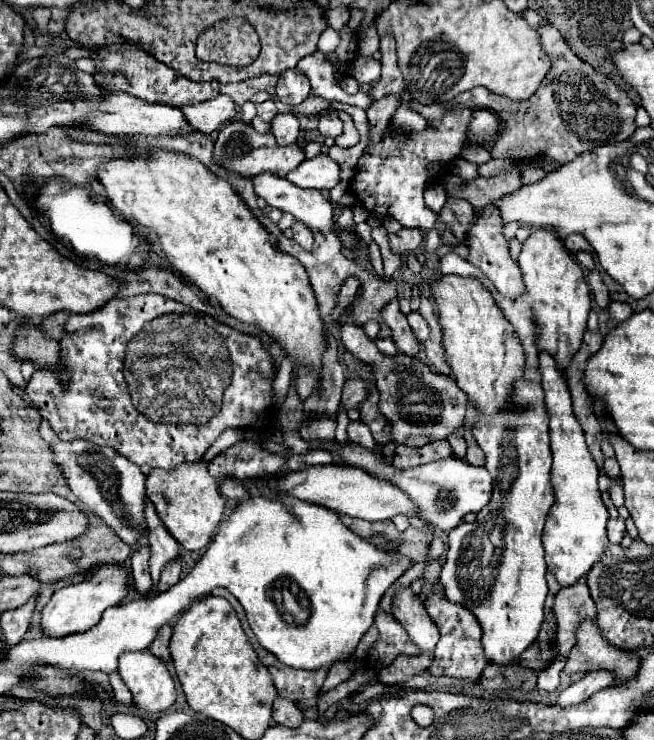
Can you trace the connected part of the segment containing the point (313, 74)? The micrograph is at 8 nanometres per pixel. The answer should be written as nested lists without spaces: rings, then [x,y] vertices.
[[[314,52],[306,58],[302,58],[296,66],[302,74],[308,76],[310,86],[314,90],[316,96],[322,96],[326,100],[336,100],[336,102],[346,102],[358,108],[368,108],[372,104],[372,100],[366,96],[366,92],[358,92],[358,94],[346,94],[338,82],[334,80],[332,74],[332,64],[326,60],[326,56],[322,52]]]

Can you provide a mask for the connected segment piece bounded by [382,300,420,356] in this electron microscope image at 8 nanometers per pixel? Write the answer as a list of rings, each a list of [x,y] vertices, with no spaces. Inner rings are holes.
[[[392,300],[384,310],[382,310],[382,320],[390,326],[392,330],[392,340],[398,348],[398,352],[404,352],[408,356],[418,356],[420,352],[420,342],[414,336],[406,316],[398,310],[398,300]]]

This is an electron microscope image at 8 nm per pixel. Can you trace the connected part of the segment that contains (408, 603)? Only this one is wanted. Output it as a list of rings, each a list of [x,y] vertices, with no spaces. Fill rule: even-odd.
[[[400,588],[394,594],[392,602],[392,616],[404,626],[410,640],[424,652],[430,654],[436,648],[438,642],[438,630],[432,618],[428,618],[428,612],[420,600],[418,594],[414,594],[410,588]]]

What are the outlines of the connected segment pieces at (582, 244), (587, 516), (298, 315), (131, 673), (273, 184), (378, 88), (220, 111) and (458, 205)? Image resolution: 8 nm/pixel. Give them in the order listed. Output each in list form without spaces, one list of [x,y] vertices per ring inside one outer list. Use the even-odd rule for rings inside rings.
[[[570,234],[570,236],[564,240],[564,246],[566,246],[570,252],[576,252],[576,250],[586,250],[586,252],[590,252],[592,256],[596,256],[594,248],[590,246],[590,242],[588,242],[582,234]]]
[[[540,354],[540,374],[542,388],[546,394],[546,410],[550,416],[550,446],[554,454],[550,480],[556,498],[544,524],[542,542],[546,548],[546,566],[552,570],[558,584],[564,588],[576,584],[578,578],[584,576],[592,568],[592,564],[600,560],[600,554],[608,544],[608,510],[602,504],[598,492],[598,466],[586,448],[582,428],[572,412],[568,386],[562,374],[556,370],[556,362],[552,362],[550,354]]]
[[[154,150],[148,154],[128,154],[104,162],[98,166],[100,184],[106,190],[108,202],[122,214],[122,218],[144,236],[150,244],[152,238],[158,240],[162,254],[168,262],[190,282],[194,282],[206,296],[212,296],[220,302],[220,306],[232,314],[234,318],[256,324],[266,330],[276,342],[282,344],[284,352],[296,358],[298,378],[296,388],[302,400],[306,400],[312,392],[316,392],[316,376],[314,372],[306,372],[306,366],[320,366],[322,352],[326,350],[326,328],[322,324],[320,312],[316,310],[316,298],[312,288],[308,288],[308,276],[304,274],[304,266],[296,262],[296,258],[288,258],[288,254],[280,254],[270,244],[266,230],[248,210],[244,200],[232,190],[232,186],[212,174],[200,160],[172,150]]]
[[[150,650],[120,654],[118,674],[130,688],[134,704],[146,712],[164,712],[176,700],[168,668]]]
[[[272,172],[254,176],[252,184],[256,196],[264,198],[268,206],[274,206],[282,212],[290,212],[310,230],[322,230],[326,228],[326,224],[332,222],[334,208],[330,200],[320,194],[320,190],[302,190]]]
[[[386,34],[380,38],[380,52],[382,52],[382,78],[380,82],[376,82],[370,88],[369,95],[374,100],[379,100],[382,96],[394,92],[398,96],[402,96],[404,92],[404,80],[398,68],[398,60],[396,60],[396,44],[394,44],[394,36]]]
[[[224,94],[194,106],[180,106],[180,110],[194,130],[206,134],[218,130],[220,126],[224,126],[226,120],[232,120],[236,116],[234,102]]]
[[[448,198],[448,202],[444,204],[444,208],[440,212],[440,220],[446,226],[452,226],[452,232],[456,232],[458,240],[466,244],[466,240],[468,240],[466,232],[474,224],[474,208],[466,200]]]

